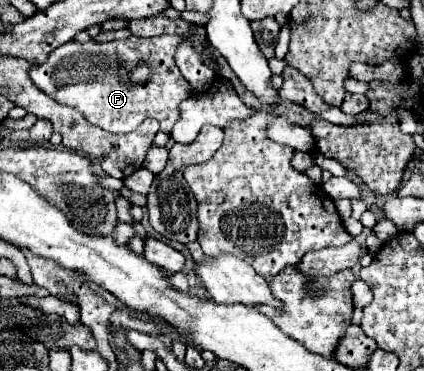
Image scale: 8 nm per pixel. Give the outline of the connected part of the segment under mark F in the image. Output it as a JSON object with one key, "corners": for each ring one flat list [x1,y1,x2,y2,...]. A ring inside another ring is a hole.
{"corners":[[161,35,155,39,127,37,119,41,97,43,93,39,77,43,75,39,51,51,43,65,33,65,29,75,33,83,61,105,75,107,81,115,111,133,133,131,139,123,153,117,159,121,161,131,171,135,179,119,179,103,193,95,193,87,175,65,175,51,187,39,185,35],[87,61,87,71,79,69],[81,63,81,65,77,65],[137,65,147,65,151,75,143,83,133,83,131,71]]}

